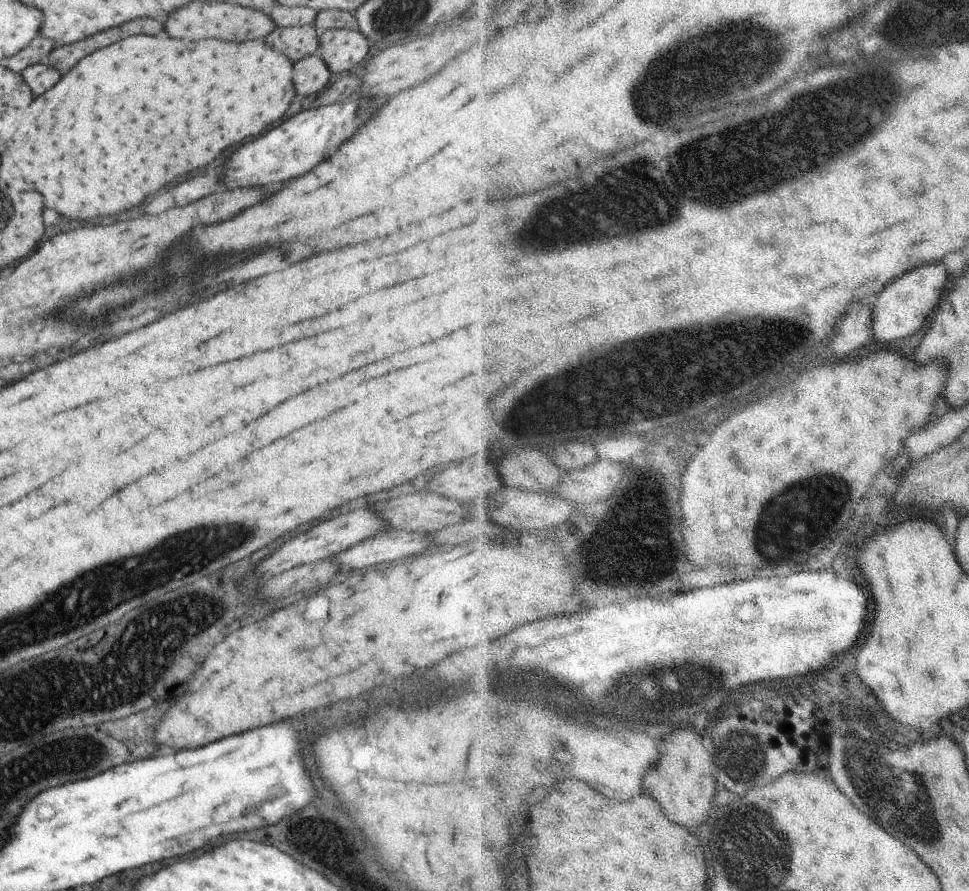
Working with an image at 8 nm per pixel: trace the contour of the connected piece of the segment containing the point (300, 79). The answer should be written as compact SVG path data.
M319 54L301 58L294 63L294 88L304 90L306 98L313 98L328 84L330 71Z

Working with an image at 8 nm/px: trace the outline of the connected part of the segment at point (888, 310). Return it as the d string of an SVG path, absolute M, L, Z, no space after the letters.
M924 262L908 274L896 278L880 296L876 306L876 338L884 344L892 344L902 338L910 338L920 332L928 316L934 312L948 282L948 270L944 262Z

